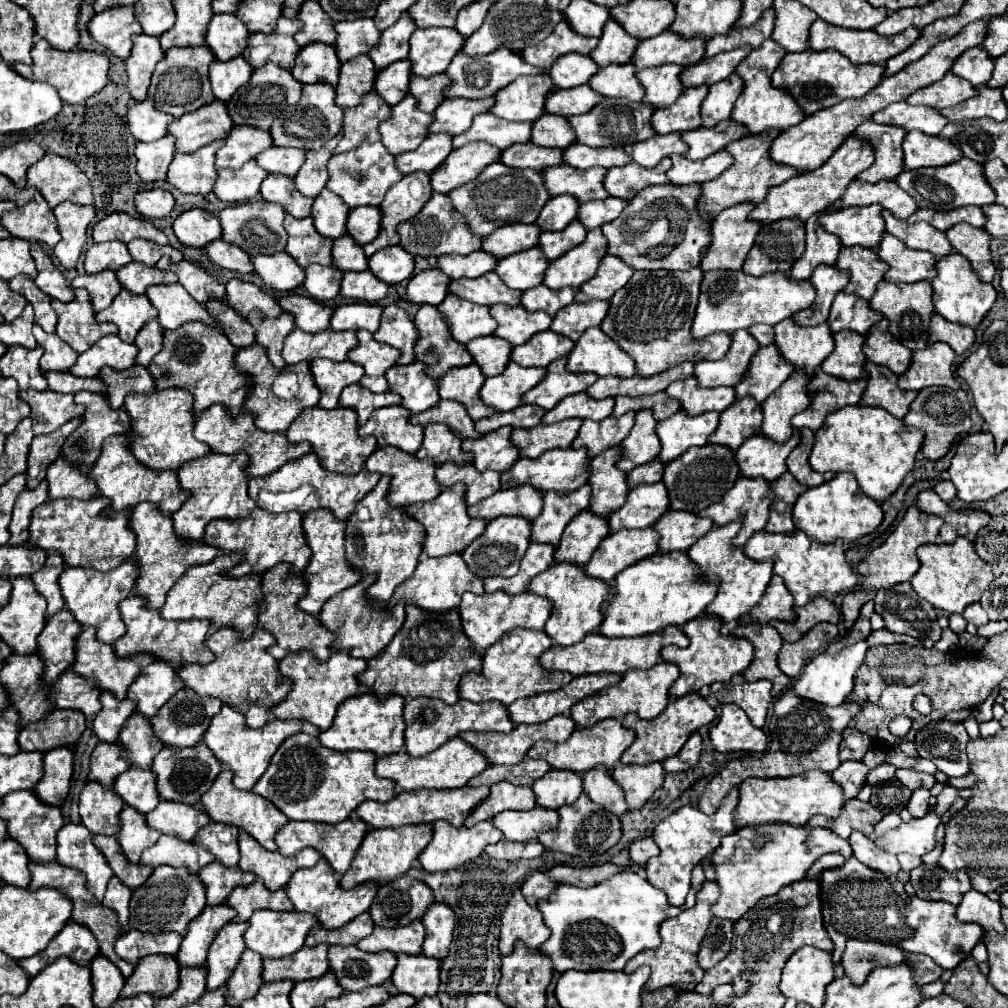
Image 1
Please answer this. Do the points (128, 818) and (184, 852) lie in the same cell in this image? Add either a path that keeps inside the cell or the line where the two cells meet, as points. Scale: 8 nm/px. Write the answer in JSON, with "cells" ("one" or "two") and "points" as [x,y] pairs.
{"cells":"two","points":[[140,864],[140,858],[143,854],[143,851],[151,847],[151,845],[154,845],[162,837],[162,835]]}

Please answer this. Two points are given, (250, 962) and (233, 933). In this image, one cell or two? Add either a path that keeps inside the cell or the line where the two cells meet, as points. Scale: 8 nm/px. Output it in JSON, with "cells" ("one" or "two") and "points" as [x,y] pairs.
{"cells":"two","points":[[224,987],[235,972],[236,966],[239,964],[246,948]]}

